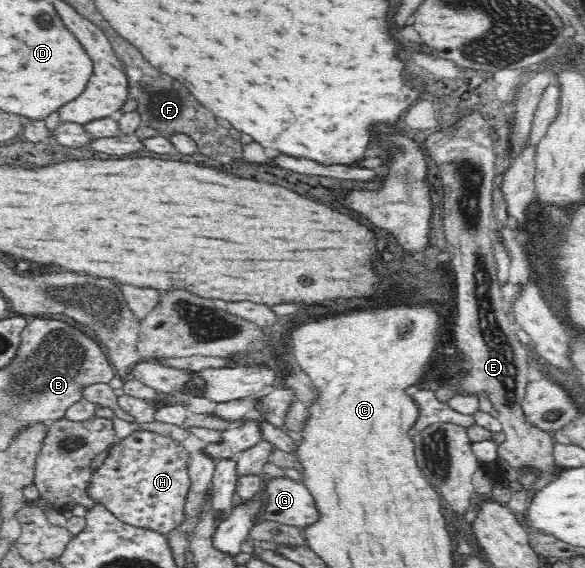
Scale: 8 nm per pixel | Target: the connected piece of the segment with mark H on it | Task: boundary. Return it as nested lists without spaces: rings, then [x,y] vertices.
[[[138,429],[125,438],[117,438],[108,448],[102,465],[84,490],[120,521],[166,534],[184,521],[184,503],[190,489],[189,466],[190,454],[180,442],[171,436]]]

